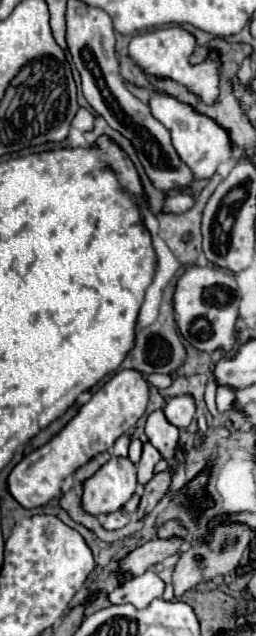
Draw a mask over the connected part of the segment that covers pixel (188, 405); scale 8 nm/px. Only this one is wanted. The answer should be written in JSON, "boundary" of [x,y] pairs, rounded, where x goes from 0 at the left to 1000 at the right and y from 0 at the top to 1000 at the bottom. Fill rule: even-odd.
{"boundary":[[[707,619],[707,623],[660,626],[637,648],[668,667],[684,667],[691,673],[730,673],[746,667],[746,660],[762,657],[762,629],[746,619]]]}

